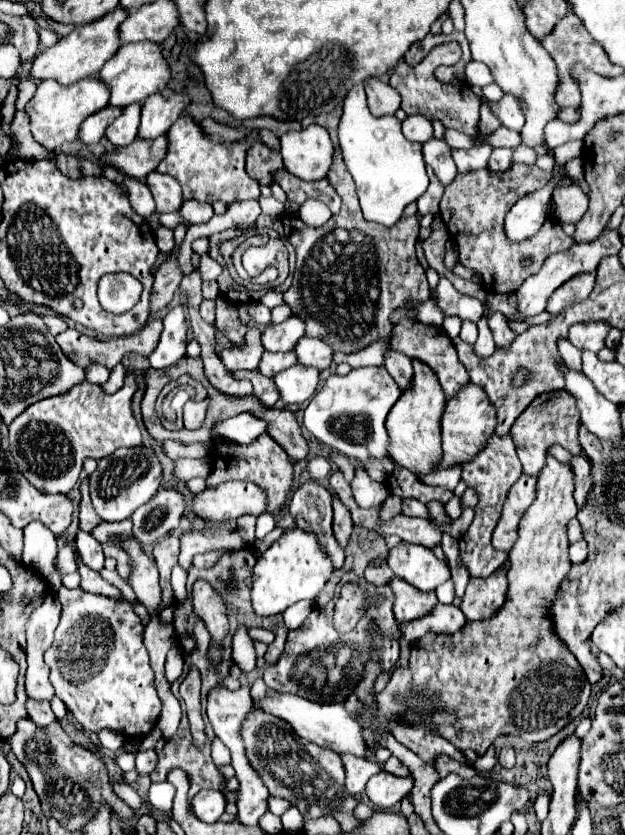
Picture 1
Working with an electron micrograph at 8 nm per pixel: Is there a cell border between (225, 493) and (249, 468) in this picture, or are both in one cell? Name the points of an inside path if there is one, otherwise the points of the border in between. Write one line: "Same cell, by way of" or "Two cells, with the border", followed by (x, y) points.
Two cells, with the border (207, 487), (216, 487), (229, 481), (249, 481), (249, 483), (254, 483), (257, 487), (263, 488), (267, 496), (265, 511)

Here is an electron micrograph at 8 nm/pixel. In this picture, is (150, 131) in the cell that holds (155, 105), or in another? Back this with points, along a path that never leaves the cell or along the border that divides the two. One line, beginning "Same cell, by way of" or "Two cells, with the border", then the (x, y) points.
Same cell, by way of (152, 128)

